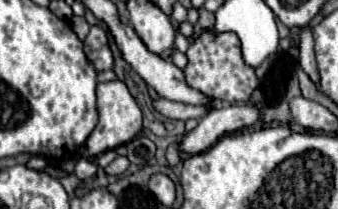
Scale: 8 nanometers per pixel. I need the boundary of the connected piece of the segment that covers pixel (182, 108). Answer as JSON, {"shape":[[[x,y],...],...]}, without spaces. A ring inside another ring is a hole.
{"shape":[[[153,98],[153,108],[173,120],[189,120],[189,118],[203,118],[207,114],[207,108],[203,106],[189,106],[189,104],[179,104],[179,102],[171,102],[167,98]]]}

